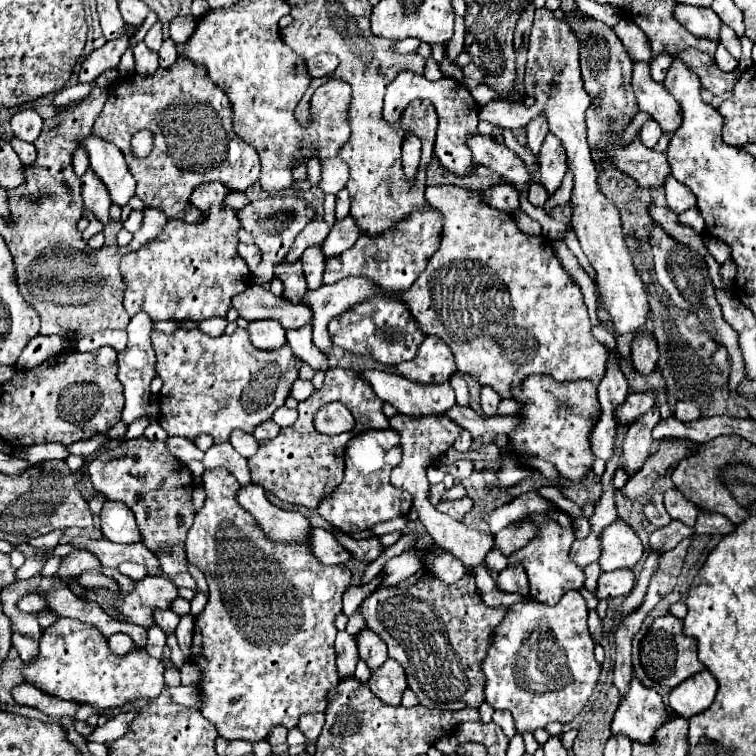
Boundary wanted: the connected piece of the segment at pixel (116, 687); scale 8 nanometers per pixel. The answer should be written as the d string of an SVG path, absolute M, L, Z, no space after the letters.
M66 618L42 632L40 654L28 664L22 664L22 674L28 684L56 698L86 702L102 710L160 696L164 690L162 672L164 664L144 648L134 646L126 656L116 656L108 646L108 638L104 638L96 626Z

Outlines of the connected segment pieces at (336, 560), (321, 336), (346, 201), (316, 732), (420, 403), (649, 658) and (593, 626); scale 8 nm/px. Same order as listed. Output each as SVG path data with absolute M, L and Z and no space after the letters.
M312 528L312 530L314 530L312 552L322 564L330 564L330 566L346 564L352 558L352 554L346 548L342 548L328 530L324 528Z
M344 278L336 284L320 286L318 290L308 290L304 294L304 302L308 302L314 310L314 346L320 352L328 354L334 346L326 330L328 322L344 310L352 308L352 304L358 304L378 294L380 288L368 278Z
M342 188L338 194L336 194L336 218L344 218L348 216L348 210L350 210L350 198L348 198L348 190Z
M308 714L308 716L302 716L300 718L300 724L298 724L298 730L310 740L310 742L316 742L318 736L320 736L320 730L324 726L324 714Z
M364 370L358 372L358 376L372 386L378 398L390 402L398 412L408 416L444 414L448 408L456 404L450 382L434 386L412 384L410 380L404 380L384 370Z
M670 614L660 616L652 622L652 626L648 628L646 634L648 636L644 636L642 646L640 646L640 662L642 662L642 668L646 670L648 678L658 682L660 686L676 688L688 676L702 672L706 668L696 656L696 640L688 638L682 632L682 622L678 618L674 618Z
M592 610L590 612L590 618L588 618L588 626L590 626L590 634L594 636L594 642L596 644L600 644L602 642L602 622L600 622L600 618L598 618L598 614L596 614L596 610Z

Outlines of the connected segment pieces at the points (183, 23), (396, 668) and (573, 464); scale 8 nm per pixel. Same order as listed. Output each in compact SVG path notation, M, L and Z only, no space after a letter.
M188 14L188 16L174 16L170 20L170 38L174 42L186 42L194 28L196 28L196 18L192 14Z
M388 658L378 670L370 674L368 688L386 704L400 704L402 692L406 688L406 676L400 664Z
M530 376L530 380L526 380L520 388L514 390L514 400L524 404L522 416L526 426L508 436L514 448L520 454L538 456L552 462L564 478L578 482L594 462L588 444L594 424L588 424L588 420L592 420L592 416L600 416L596 386L584 380L576 384L560 384L550 376Z

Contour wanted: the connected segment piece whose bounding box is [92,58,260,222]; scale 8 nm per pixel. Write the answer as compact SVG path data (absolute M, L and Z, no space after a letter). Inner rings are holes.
M178 58L170 68L158 68L152 76L132 74L108 86L108 100L104 110L94 122L92 134L116 144L122 154L126 156L126 164L130 174L136 178L136 196L144 200L150 208L160 208L168 218L178 218L184 222L196 222L200 218L200 210L190 202L192 192L204 182L222 182L230 192L244 192L248 190L260 174L260 160L256 150L250 144L244 144L232 128L232 108L228 96L208 80L204 66L192 64L188 58ZM138 130L152 130L154 132L154 150L148 158L138 160L130 150L130 138Z

